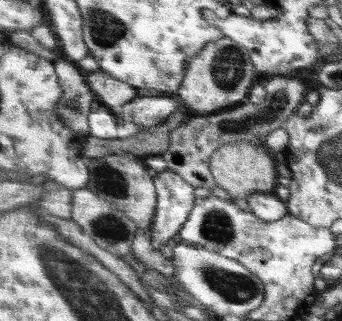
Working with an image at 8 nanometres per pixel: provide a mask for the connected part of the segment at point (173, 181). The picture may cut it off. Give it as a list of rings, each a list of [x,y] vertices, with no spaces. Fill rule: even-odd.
[[[167,169],[159,172],[155,178],[159,197],[150,235],[153,248],[159,250],[161,246],[173,244],[178,238],[196,202],[192,183],[176,172]]]

